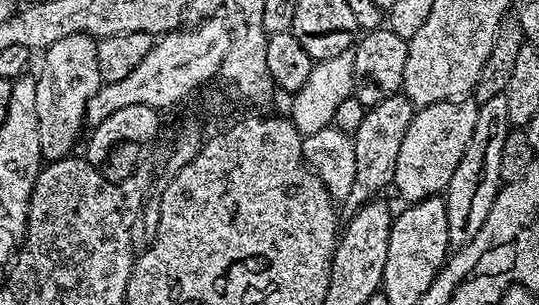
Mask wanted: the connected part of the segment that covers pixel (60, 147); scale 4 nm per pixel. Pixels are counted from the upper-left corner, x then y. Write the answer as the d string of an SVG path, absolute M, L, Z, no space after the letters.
M72 34L48 46L42 58L45 59L41 62L41 72L36 75L41 157L45 160L67 158L74 153L73 145L81 134L81 126L86 125L87 104L102 83L97 42L87 34Z

